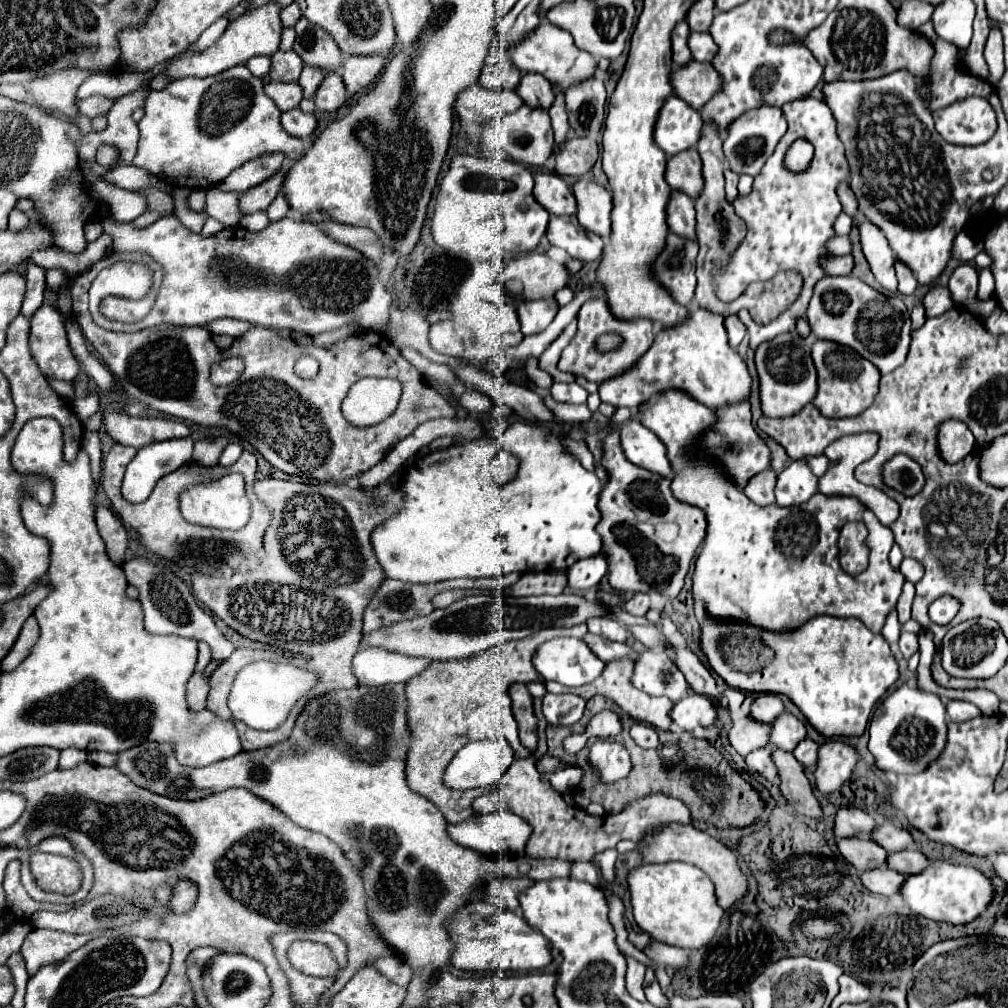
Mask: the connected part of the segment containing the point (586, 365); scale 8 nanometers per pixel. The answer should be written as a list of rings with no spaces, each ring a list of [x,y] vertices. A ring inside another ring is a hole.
[[[594,297],[590,301],[586,301],[580,311],[578,311],[578,331],[574,335],[574,339],[570,341],[570,345],[562,351],[562,357],[558,361],[558,367],[562,371],[570,371],[574,375],[582,375],[588,381],[596,381],[602,383],[614,375],[624,373],[626,369],[630,369],[652,345],[652,323],[648,319],[640,319],[640,321],[618,321],[612,317],[610,307],[606,303],[606,299],[602,297]],[[604,333],[616,333],[624,339],[622,345],[618,345],[616,349],[602,353],[596,349],[596,339]]]

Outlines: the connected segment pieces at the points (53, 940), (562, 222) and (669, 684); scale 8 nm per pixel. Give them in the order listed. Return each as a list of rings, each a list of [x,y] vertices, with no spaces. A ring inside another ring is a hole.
[[[49,929],[32,930],[20,949],[26,961],[28,975],[32,977],[40,967],[66,959],[72,951],[86,945],[92,937],[96,935],[70,935],[70,933]]]
[[[550,217],[546,237],[552,245],[564,249],[572,259],[596,261],[602,255],[602,239],[582,229],[576,217]]]
[[[644,651],[638,655],[632,683],[648,695],[664,695],[670,701],[680,701],[690,689],[682,671],[664,651]]]

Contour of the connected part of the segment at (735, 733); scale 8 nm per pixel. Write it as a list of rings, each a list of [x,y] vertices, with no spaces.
[[[746,715],[732,721],[728,739],[730,739],[730,745],[740,755],[746,755],[746,753],[752,753],[754,749],[764,747],[770,741],[770,729],[772,729],[770,723],[760,723],[760,721],[754,721],[750,715]]]

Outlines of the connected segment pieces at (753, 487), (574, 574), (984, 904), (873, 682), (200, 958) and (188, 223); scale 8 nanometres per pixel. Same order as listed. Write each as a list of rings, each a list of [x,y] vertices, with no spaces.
[[[768,469],[768,471],[762,471],[762,473],[754,475],[746,483],[744,495],[750,501],[754,501],[754,503],[758,503],[758,505],[764,507],[764,505],[770,505],[770,503],[776,501],[774,499],[774,485],[776,485],[776,473],[772,469]]]
[[[598,553],[592,555],[588,559],[576,561],[570,569],[568,569],[568,587],[572,591],[586,591],[596,587],[602,577],[608,571],[608,557],[606,553]]]
[[[934,861],[934,865],[930,865],[922,873],[908,875],[900,893],[910,909],[926,919],[946,921],[950,925],[966,925],[978,919],[988,909],[996,895],[996,885],[988,875],[980,873],[978,869]]]
[[[708,613],[702,615],[700,649],[702,649],[704,657],[708,659],[710,667],[734,689],[756,691],[756,693],[768,691],[768,693],[778,693],[778,695],[790,697],[800,707],[800,711],[806,715],[806,719],[826,737],[858,737],[858,735],[862,735],[874,705],[898,679],[898,663],[890,653],[888,641],[882,635],[874,635],[858,619],[814,617],[806,625],[802,625],[802,629],[796,629],[794,633],[770,633],[770,661],[766,661],[766,665],[762,665],[762,669],[734,669],[734,665],[730,665],[730,661],[726,657],[726,649],[718,647],[718,641],[722,641],[722,637],[726,637],[726,625],[732,625],[732,621],[714,621],[712,617],[708,617]]]
[[[198,947],[198,949],[194,949],[194,951],[190,953],[190,957],[188,957],[188,961],[186,961],[186,963],[188,963],[188,977],[190,977],[196,993],[202,993],[202,991],[204,991],[204,989],[202,989],[202,971],[204,971],[206,963],[208,963],[214,955],[218,955],[218,953],[222,953],[222,951],[220,951],[220,949],[214,949],[214,947]]]
[[[180,189],[180,191],[176,191],[176,195],[174,195],[174,203],[176,203],[176,217],[184,223],[184,227],[188,227],[192,233],[200,233],[200,229],[202,229],[202,225],[204,225],[204,221],[208,219],[208,215],[202,211],[202,213],[196,213],[196,211],[190,211],[188,207],[186,207],[186,197],[188,197],[188,189]]]

